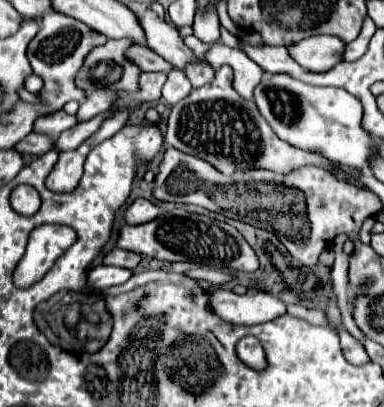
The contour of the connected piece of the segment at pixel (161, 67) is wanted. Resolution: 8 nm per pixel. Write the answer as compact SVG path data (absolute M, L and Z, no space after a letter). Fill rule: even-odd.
M144 42L132 46L126 56L136 62L144 72L170 72L174 70L174 66L170 66L170 62L166 62L162 56L154 54L154 50L150 50Z

